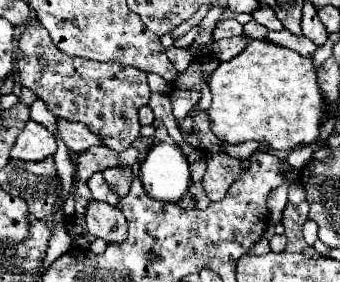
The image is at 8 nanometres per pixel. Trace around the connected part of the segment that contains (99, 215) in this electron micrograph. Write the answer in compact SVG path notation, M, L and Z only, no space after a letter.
M91 201L85 211L87 233L91 237L101 237L107 243L121 243L127 237L127 221L123 213L103 201Z

